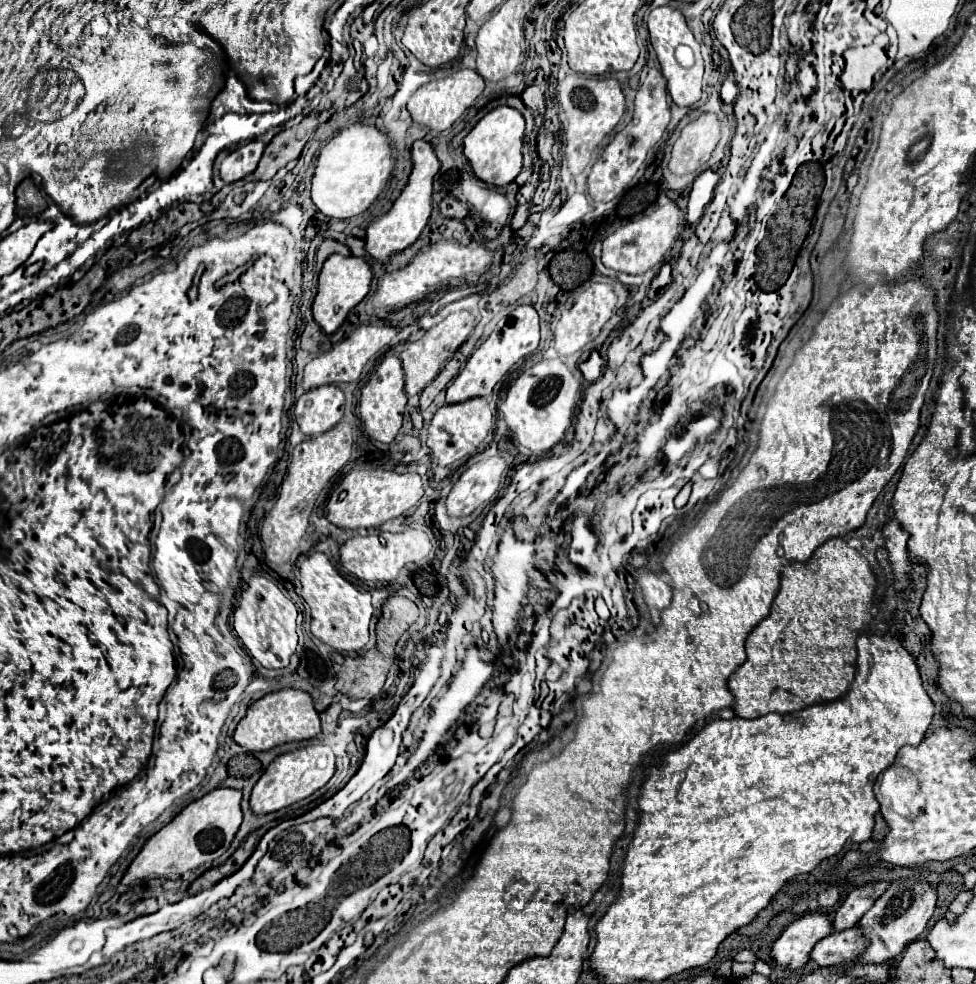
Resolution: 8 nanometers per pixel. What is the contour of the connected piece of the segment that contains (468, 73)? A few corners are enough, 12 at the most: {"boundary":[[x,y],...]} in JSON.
{"boundary":[[475,70],[421,86],[413,122],[449,128],[485,90]]}

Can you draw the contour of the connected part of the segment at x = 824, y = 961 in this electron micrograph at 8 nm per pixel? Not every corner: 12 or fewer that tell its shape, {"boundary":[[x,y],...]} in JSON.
{"boundary":[[859,928],[833,932],[809,956],[817,966],[849,962],[867,940]]}

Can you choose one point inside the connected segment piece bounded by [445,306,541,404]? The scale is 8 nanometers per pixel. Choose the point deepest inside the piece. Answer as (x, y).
(516, 335)

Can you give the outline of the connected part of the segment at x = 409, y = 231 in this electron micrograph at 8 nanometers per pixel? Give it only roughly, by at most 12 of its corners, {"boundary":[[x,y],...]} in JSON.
{"boundary":[[431,144],[411,146],[409,180],[369,224],[367,254],[385,262],[419,238],[439,170]]}

